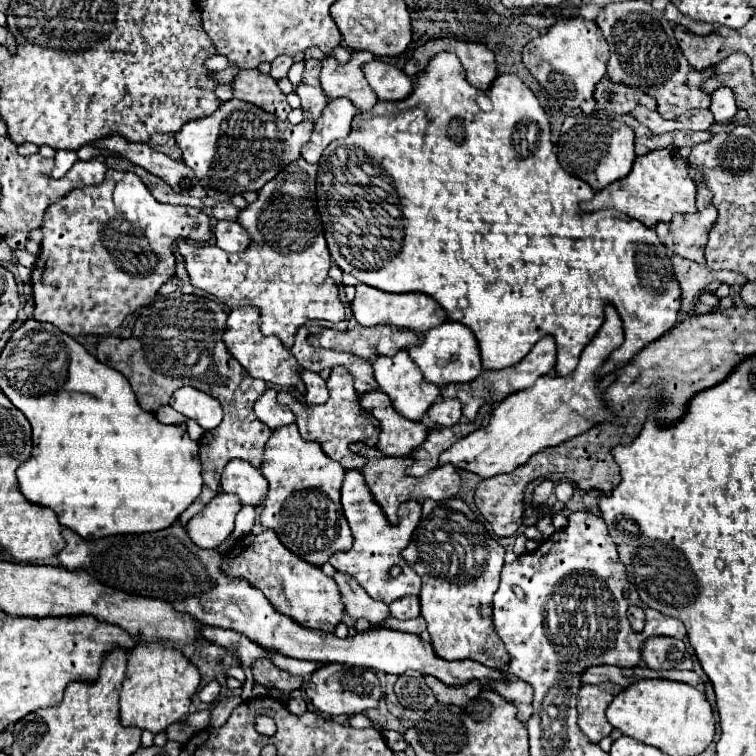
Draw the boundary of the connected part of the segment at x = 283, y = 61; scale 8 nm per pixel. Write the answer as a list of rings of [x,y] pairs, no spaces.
[[[279,56],[279,58],[275,58],[275,60],[271,62],[271,72],[269,72],[269,74],[271,74],[275,80],[281,80],[281,78],[287,76],[291,64],[293,64],[293,56]]]

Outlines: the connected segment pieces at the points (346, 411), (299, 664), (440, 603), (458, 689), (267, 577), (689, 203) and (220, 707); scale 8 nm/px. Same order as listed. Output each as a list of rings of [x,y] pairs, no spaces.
[[[335,366],[331,370],[331,376],[327,380],[327,388],[329,388],[329,400],[321,406],[317,404],[301,404],[299,400],[295,400],[289,392],[281,390],[277,394],[277,402],[285,404],[287,408],[291,408],[291,412],[295,414],[295,422],[299,426],[299,434],[303,436],[303,440],[309,442],[319,442],[323,452],[337,460],[345,470],[359,470],[365,464],[365,458],[353,456],[349,452],[349,444],[353,442],[363,442],[365,446],[375,446],[377,438],[379,438],[379,426],[375,422],[375,418],[371,418],[371,414],[363,412],[359,406],[359,396],[353,388],[353,376],[343,368],[343,366]]]
[[[273,652],[273,662],[279,666],[279,668],[283,668],[283,670],[287,670],[287,672],[291,672],[291,674],[299,674],[299,676],[311,676],[319,666],[323,666],[321,662],[303,662],[303,660],[291,660],[291,658],[285,658],[283,654],[277,654],[277,652]]]
[[[459,498],[423,502],[423,518],[401,556],[421,576],[421,616],[427,622],[435,654],[443,660],[471,658],[483,666],[505,670],[509,658],[495,634],[491,612],[491,598],[499,586],[505,550],[491,538],[483,520],[467,518],[453,508],[469,506]]]
[[[425,676],[425,682],[433,690],[437,702],[441,704],[465,706],[469,700],[477,698],[477,694],[481,692],[479,682],[469,682],[467,686],[443,686],[435,676]]]
[[[265,530],[257,536],[247,534],[237,540],[233,550],[223,556],[221,570],[229,578],[241,578],[247,580],[253,588],[259,588],[267,596],[271,606],[275,606],[275,610],[289,616],[303,628],[333,634],[335,626],[343,618],[343,602],[339,598],[339,588],[335,580],[325,576],[321,568],[311,566],[309,562],[303,562],[301,558],[293,556],[279,542],[273,530]]]
[[[669,146],[665,150],[653,150],[645,156],[637,156],[633,170],[619,182],[613,182],[603,190],[595,192],[593,200],[583,204],[583,210],[593,212],[603,208],[615,208],[639,220],[647,228],[653,228],[657,222],[671,222],[673,214],[695,212],[697,210],[695,200],[697,200],[697,192],[695,192],[695,182],[689,176],[689,168],[685,166],[681,152],[675,146]]]
[[[229,698],[229,700],[221,700],[221,702],[217,702],[217,704],[213,704],[213,708],[211,708],[211,722],[209,722],[209,726],[213,726],[213,728],[219,728],[219,726],[223,726],[223,722],[227,722],[227,718],[231,716],[231,712],[233,712],[233,708],[235,706],[239,706],[243,700],[241,698]]]

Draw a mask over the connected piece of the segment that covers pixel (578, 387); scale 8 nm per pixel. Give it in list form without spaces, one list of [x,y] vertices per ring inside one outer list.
[[[613,306],[605,308],[605,322],[599,328],[597,336],[583,348],[581,360],[573,374],[569,376],[543,376],[531,388],[515,392],[513,396],[499,402],[493,408],[491,422],[485,430],[475,430],[469,436],[461,438],[455,446],[445,450],[439,458],[439,466],[453,464],[455,468],[463,468],[481,476],[483,480],[493,478],[497,474],[509,474],[517,466],[527,464],[527,460],[545,450],[559,446],[573,436],[587,432],[591,426],[599,422],[609,422],[613,414],[607,414],[601,402],[601,394],[597,392],[597,368],[607,360],[607,356],[623,344],[623,324]]]

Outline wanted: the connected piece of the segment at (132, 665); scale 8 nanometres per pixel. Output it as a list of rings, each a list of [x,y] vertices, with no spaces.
[[[139,642],[127,660],[127,674],[119,696],[123,726],[135,726],[153,734],[163,732],[169,724],[189,714],[191,698],[199,688],[199,670],[169,642]]]

